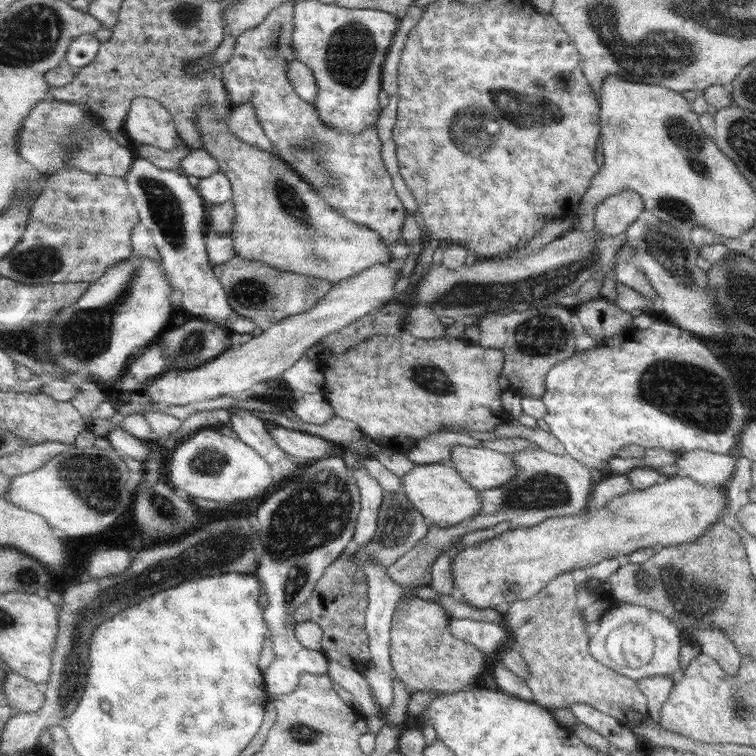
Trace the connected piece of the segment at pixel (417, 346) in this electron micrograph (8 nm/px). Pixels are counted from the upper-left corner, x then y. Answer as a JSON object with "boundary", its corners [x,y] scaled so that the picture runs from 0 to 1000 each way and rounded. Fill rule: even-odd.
{"boundary":[[[529,434],[529,442],[526,444],[492,444],[481,452],[474,452],[471,458],[460,460],[452,471],[447,468],[439,468],[434,476],[422,479],[426,483],[426,491],[429,491],[429,513],[426,520],[446,550],[468,558],[480,571],[483,579],[491,579],[497,587],[501,587],[508,594],[529,593],[529,587],[545,587],[556,579],[563,579],[569,574],[577,574],[582,569],[604,567],[607,570],[630,569],[632,571],[646,571],[653,569],[659,561],[665,561],[673,557],[676,553],[667,541],[664,541],[664,513],[659,508],[659,499],[664,496],[664,487],[667,484],[667,467],[663,463],[640,460],[627,452],[622,452],[616,447],[601,447],[595,444],[585,444],[585,447],[550,447],[545,444],[542,439],[537,439],[533,434]]]}

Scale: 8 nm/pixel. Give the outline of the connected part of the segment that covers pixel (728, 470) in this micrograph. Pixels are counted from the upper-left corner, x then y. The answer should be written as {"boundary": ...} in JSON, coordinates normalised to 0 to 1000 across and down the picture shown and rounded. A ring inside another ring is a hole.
{"boundary":[[[921,594],[896,603],[897,630],[907,630],[935,643],[956,643],[971,630],[976,608],[976,595],[960,602]]]}

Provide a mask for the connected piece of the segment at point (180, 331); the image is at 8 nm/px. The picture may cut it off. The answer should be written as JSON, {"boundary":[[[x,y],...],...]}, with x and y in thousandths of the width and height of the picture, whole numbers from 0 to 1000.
{"boundary":[[[254,423],[246,426],[246,431],[241,429],[235,434],[225,434],[222,439],[217,434],[216,439],[217,442],[212,444],[212,452],[205,454],[217,460],[217,476],[220,476],[220,491],[222,492],[257,489],[306,459],[304,437],[299,433],[278,429],[278,426],[257,426]]]}

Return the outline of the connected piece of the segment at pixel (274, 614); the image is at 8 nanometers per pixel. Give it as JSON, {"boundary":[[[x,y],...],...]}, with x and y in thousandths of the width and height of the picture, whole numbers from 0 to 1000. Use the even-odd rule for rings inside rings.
{"boundary":[[[437,603],[437,606],[426,606],[426,608],[415,608],[401,611],[401,618],[396,623],[394,628],[390,628],[384,638],[368,638],[364,643],[364,648],[349,656],[349,661],[345,665],[344,671],[339,675],[339,683],[332,683],[335,690],[339,694],[339,701],[343,702],[343,714],[347,717],[349,724],[349,730],[347,730],[347,737],[343,739],[344,743],[340,745],[341,751],[336,757],[337,765],[345,771],[347,780],[349,786],[354,790],[354,800],[349,803],[349,811],[347,811],[347,817],[349,817],[349,825],[354,831],[354,840],[360,841],[361,854],[361,876],[356,878],[354,884],[347,889],[349,894],[349,905],[352,907],[352,915],[357,917],[361,921],[372,918],[384,918],[394,907],[396,894],[399,890],[410,892],[429,892],[434,893],[435,874],[431,872],[427,864],[418,860],[409,860],[397,852],[397,848],[392,844],[390,840],[390,828],[392,819],[386,810],[392,810],[399,799],[410,791],[413,783],[418,780],[421,770],[426,766],[426,762],[430,758],[431,750],[437,747],[444,738],[448,738],[451,733],[459,726],[464,725],[466,709],[470,704],[470,694],[472,690],[472,684],[476,677],[476,648],[474,648],[474,640],[467,631],[466,623],[462,619],[462,612],[459,607],[452,607],[447,603]]]}

